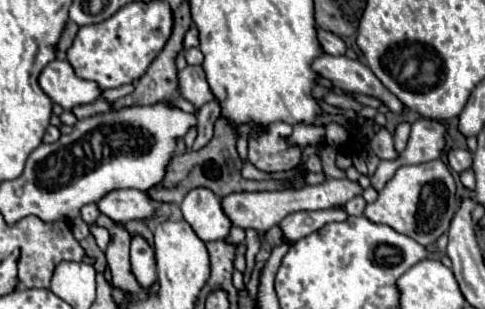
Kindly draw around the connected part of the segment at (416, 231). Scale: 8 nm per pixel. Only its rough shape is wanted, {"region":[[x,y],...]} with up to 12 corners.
{"region":[[442,160],[400,166],[364,216],[422,246],[448,232]]}

